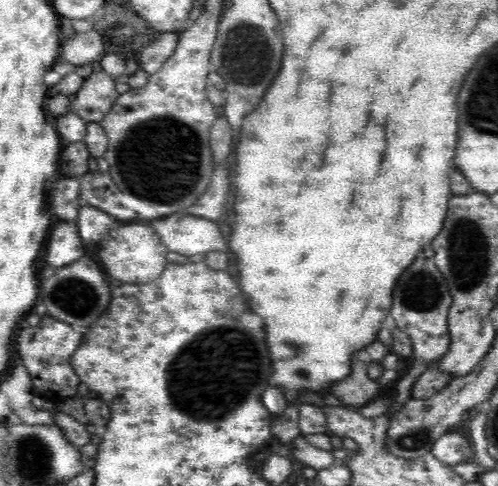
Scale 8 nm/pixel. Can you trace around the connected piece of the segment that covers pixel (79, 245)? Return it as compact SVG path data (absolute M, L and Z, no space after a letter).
M61 221L50 234L46 262L50 272L84 256L84 245L78 234L77 221Z

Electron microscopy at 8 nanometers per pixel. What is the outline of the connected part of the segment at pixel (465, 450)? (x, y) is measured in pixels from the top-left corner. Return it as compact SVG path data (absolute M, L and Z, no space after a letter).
M448 432L440 436L431 454L441 462L452 465L474 461L475 448L458 432Z

